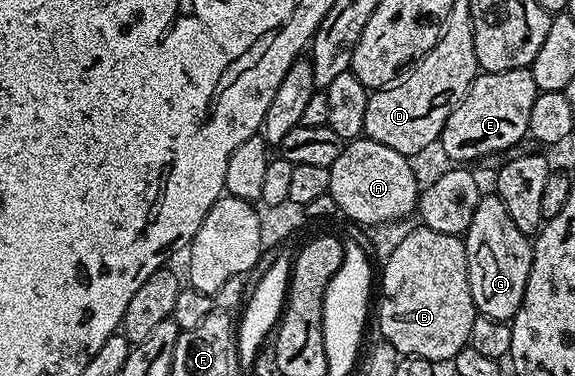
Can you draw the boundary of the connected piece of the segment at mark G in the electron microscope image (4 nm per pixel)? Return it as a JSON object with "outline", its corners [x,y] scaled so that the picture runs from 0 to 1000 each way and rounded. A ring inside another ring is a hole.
{"outline":[[[863,519],[838,521],[826,572],[819,580],[819,604],[805,622],[809,676],[816,702],[816,761],[819,795],[831,835],[863,854],[890,856],[894,838],[910,806],[910,774],[927,697],[927,654],[922,633],[882,572]]]}

